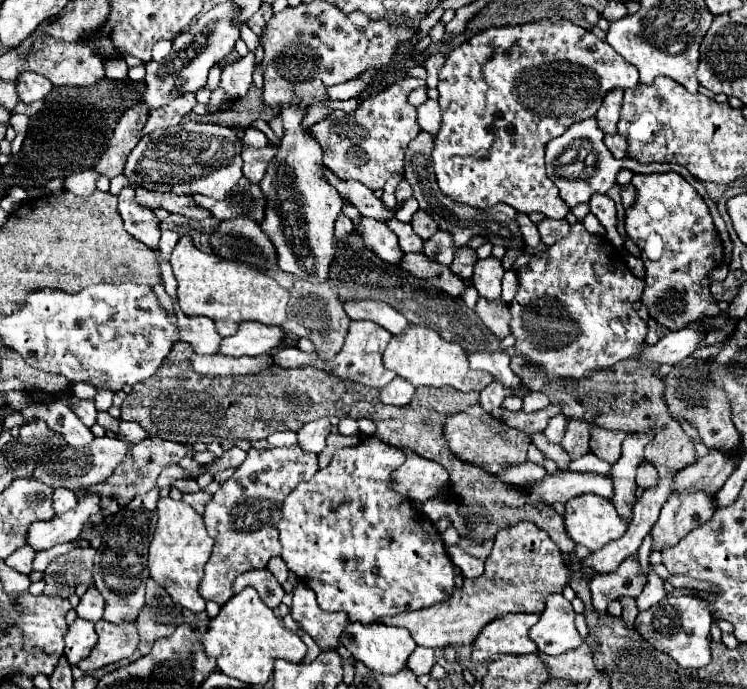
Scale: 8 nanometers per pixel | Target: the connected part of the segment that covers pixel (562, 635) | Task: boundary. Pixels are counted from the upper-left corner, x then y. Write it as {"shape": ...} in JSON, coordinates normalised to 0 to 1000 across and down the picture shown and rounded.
{"shape":[[[746,861],[735,866],[730,890],[724,890],[724,898],[714,907],[708,925],[730,951],[751,951],[772,942],[780,936],[780,925],[770,910],[770,893],[764,872]]]}

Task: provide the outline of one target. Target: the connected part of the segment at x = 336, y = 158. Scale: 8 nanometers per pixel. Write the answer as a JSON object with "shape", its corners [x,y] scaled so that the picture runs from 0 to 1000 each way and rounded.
{"shape":[[[545,112],[489,144],[473,164],[443,161],[432,176],[416,181],[416,193],[432,213],[435,239],[462,263],[475,260],[499,277],[513,274],[526,251],[539,248],[545,210],[564,190],[558,181],[558,155],[545,144],[558,126],[569,126],[569,118]]]}

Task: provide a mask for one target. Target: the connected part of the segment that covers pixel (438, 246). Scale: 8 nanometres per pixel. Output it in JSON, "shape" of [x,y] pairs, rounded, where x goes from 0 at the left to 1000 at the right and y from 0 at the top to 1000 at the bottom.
{"shape":[[[585,335],[582,344],[569,350],[569,361],[566,361],[566,367],[574,376],[580,376],[590,385],[604,385],[609,376],[609,364],[612,364],[612,358],[609,358],[606,341],[598,335]]]}

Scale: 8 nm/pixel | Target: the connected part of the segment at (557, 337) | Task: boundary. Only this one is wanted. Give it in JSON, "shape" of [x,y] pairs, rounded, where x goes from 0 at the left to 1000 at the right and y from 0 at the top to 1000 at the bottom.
{"shape":[[[780,324],[764,327],[762,344],[738,356],[730,367],[719,367],[708,385],[695,390],[695,425],[684,437],[684,483],[692,489],[689,507],[708,527],[730,533],[735,550],[762,547],[780,550],[799,536],[810,536],[845,518],[866,489],[869,451],[858,440],[863,408],[853,405],[837,376],[823,364],[813,344],[788,338]]]}

